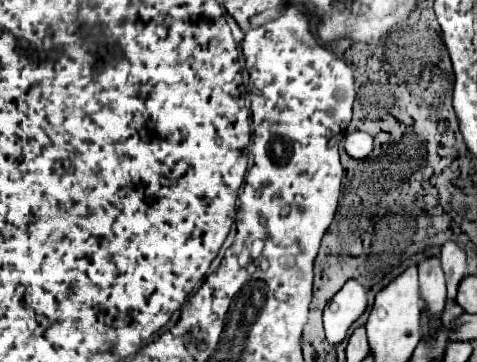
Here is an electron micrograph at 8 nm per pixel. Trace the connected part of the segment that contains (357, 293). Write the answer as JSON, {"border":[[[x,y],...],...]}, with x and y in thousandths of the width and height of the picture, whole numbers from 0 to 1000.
{"border":[[[732,771],[694,820],[694,831],[681,843],[681,859],[677,859],[681,925],[694,953],[706,953],[723,936],[727,909],[765,859],[765,843],[769,843],[765,798],[748,771]]]}

